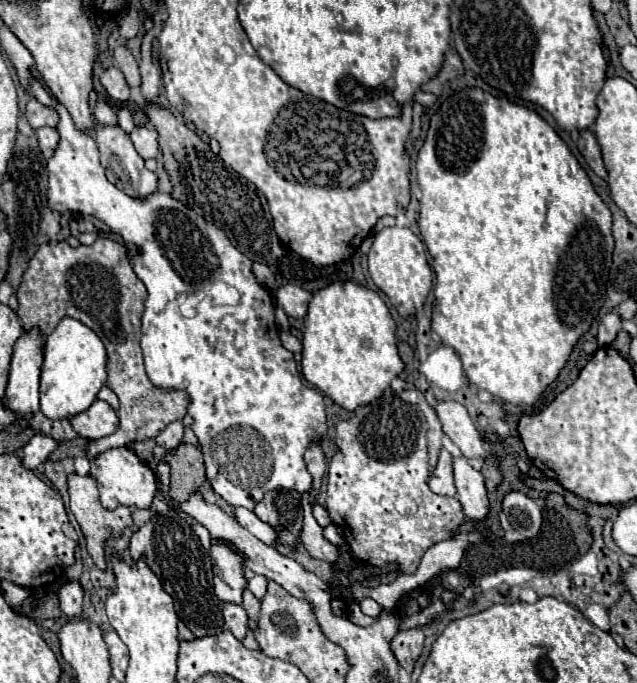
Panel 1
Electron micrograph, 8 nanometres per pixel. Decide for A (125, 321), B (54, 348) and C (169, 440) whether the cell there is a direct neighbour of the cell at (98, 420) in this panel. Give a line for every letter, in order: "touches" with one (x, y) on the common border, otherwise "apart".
A: touches (110, 433)
B: touches (83, 410)
C: apart

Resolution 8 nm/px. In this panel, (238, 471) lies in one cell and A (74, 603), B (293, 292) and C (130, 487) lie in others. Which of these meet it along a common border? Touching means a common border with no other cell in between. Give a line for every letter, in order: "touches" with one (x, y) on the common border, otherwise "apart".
A: apart
B: touches (273, 300)
C: apart

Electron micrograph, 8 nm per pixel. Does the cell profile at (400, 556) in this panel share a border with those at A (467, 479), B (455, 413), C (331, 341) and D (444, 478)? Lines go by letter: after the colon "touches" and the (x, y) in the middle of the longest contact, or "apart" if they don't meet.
A: touches (461, 507)
B: touches (439, 421)
C: touches (369, 402)
D: touches (429, 478)

